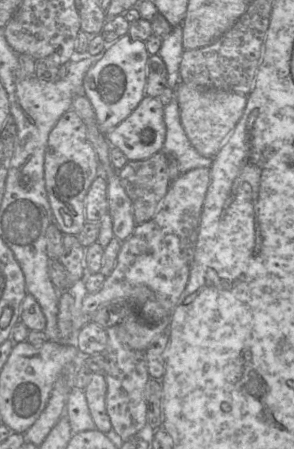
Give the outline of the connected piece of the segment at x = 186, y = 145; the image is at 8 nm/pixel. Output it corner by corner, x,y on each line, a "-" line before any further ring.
176,88
173,90
173,98
164,107
166,136
162,151
176,158
180,174
187,173
195,168
210,168
213,158
206,158
200,155
184,131
180,120
180,108
176,96

